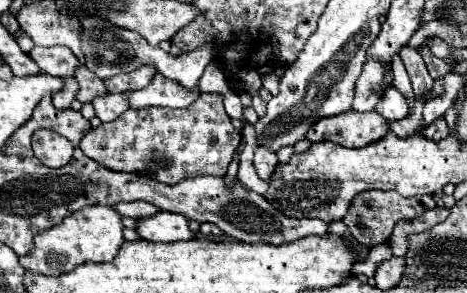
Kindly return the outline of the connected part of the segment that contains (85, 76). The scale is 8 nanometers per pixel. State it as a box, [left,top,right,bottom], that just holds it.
[75,67,105,103]

